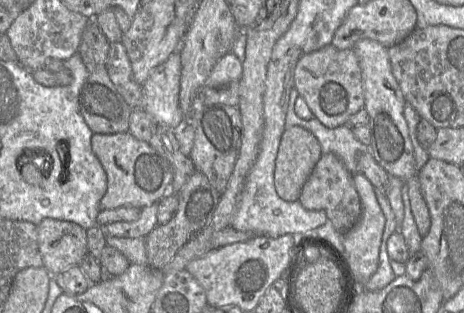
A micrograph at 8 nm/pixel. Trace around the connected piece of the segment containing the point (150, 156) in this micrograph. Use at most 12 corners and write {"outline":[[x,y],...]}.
{"outline":[[129,131],[93,133],[107,175],[101,210],[143,209],[173,170]]}

